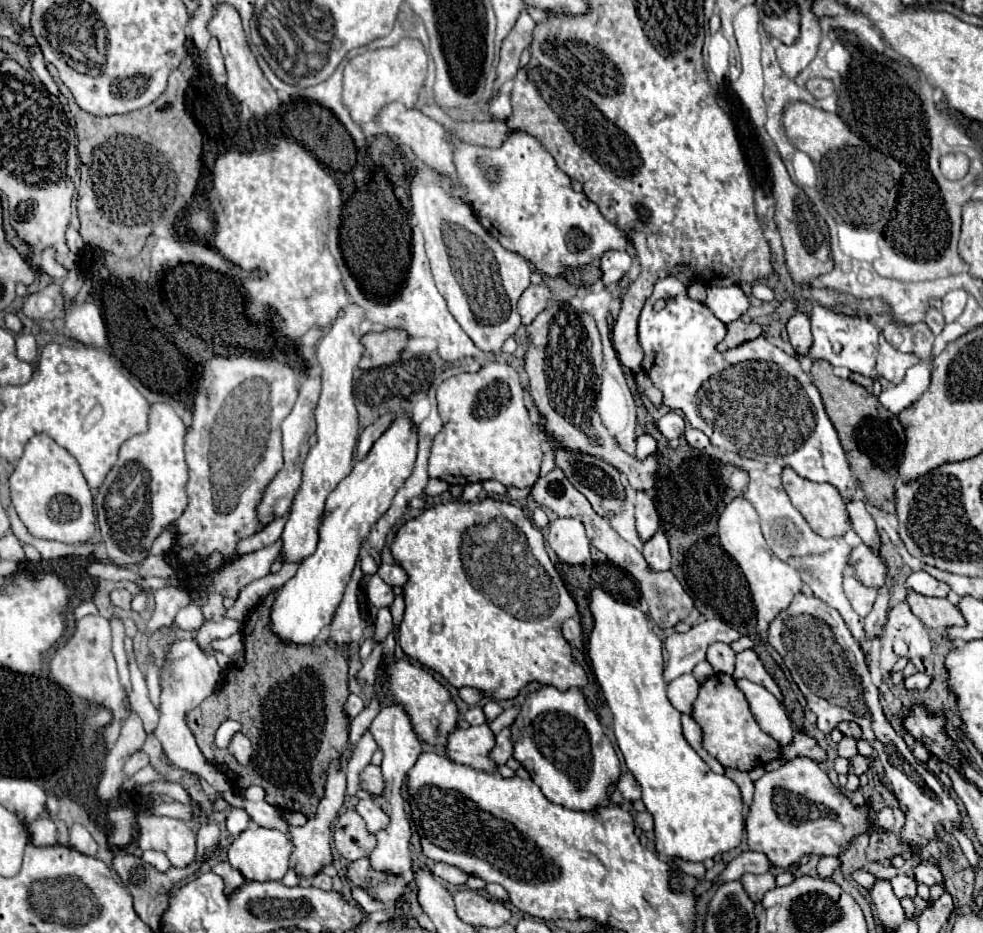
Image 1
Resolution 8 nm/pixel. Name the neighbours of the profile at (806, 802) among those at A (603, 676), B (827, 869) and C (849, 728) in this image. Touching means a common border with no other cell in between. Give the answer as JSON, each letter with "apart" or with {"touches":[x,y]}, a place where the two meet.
{"A":{"touches":[745,826]},"B":{"touches":[828,855]},"C":"apart"}

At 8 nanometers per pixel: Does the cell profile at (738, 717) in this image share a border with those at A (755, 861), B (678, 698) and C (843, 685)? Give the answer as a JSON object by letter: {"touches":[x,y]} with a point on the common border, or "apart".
{"A":"apart","B":{"touches":[695,698]},"C":"apart"}

